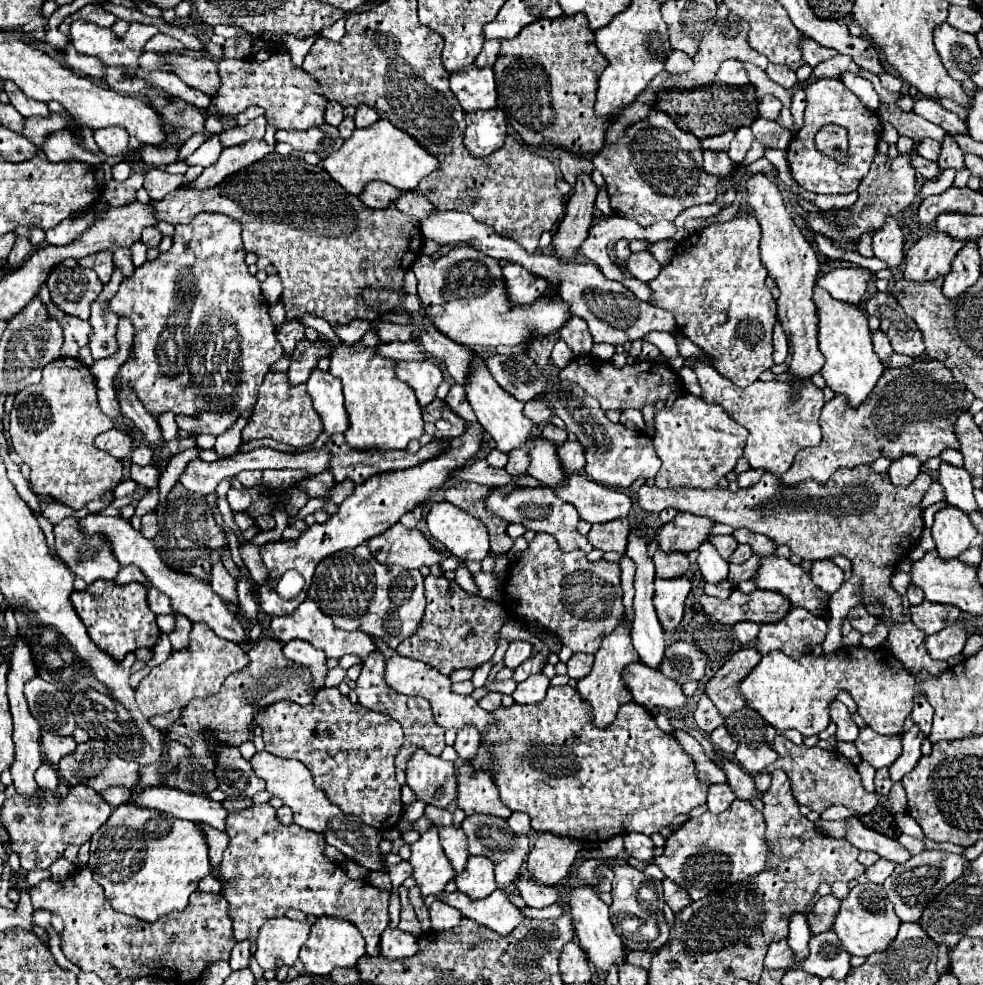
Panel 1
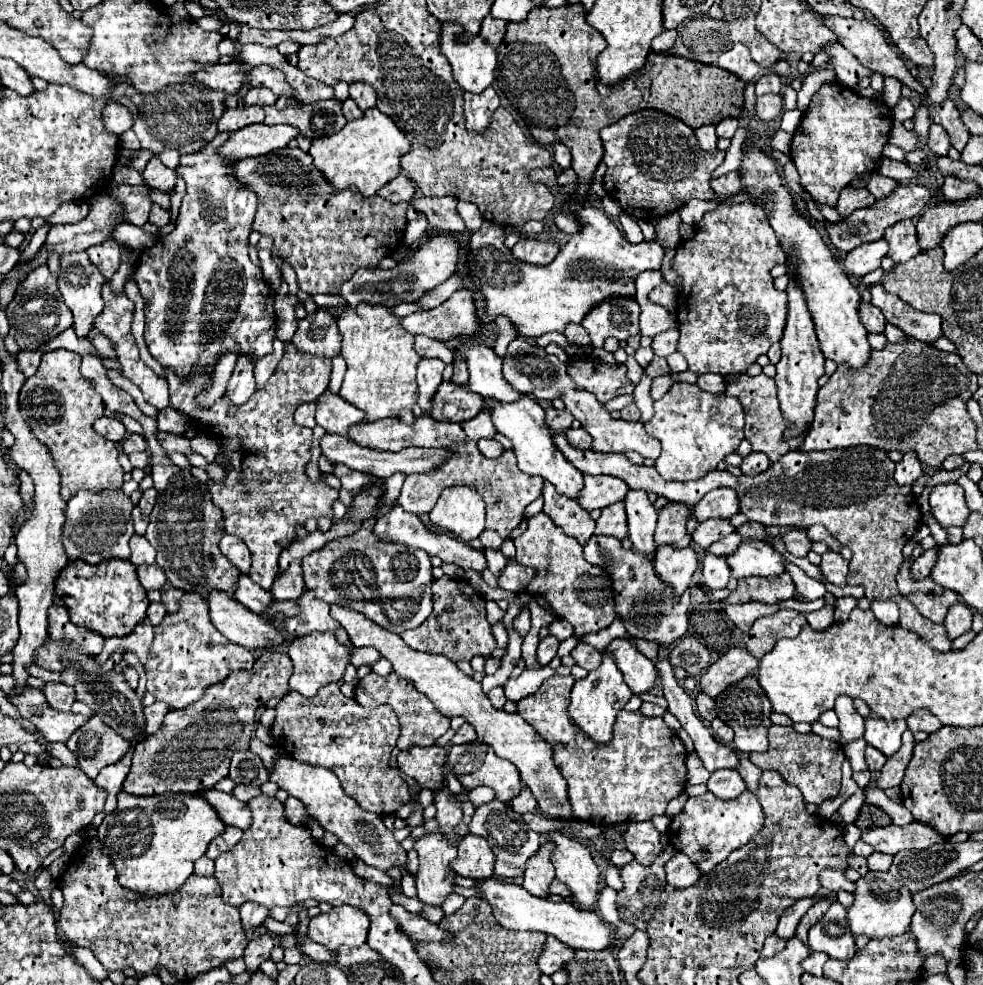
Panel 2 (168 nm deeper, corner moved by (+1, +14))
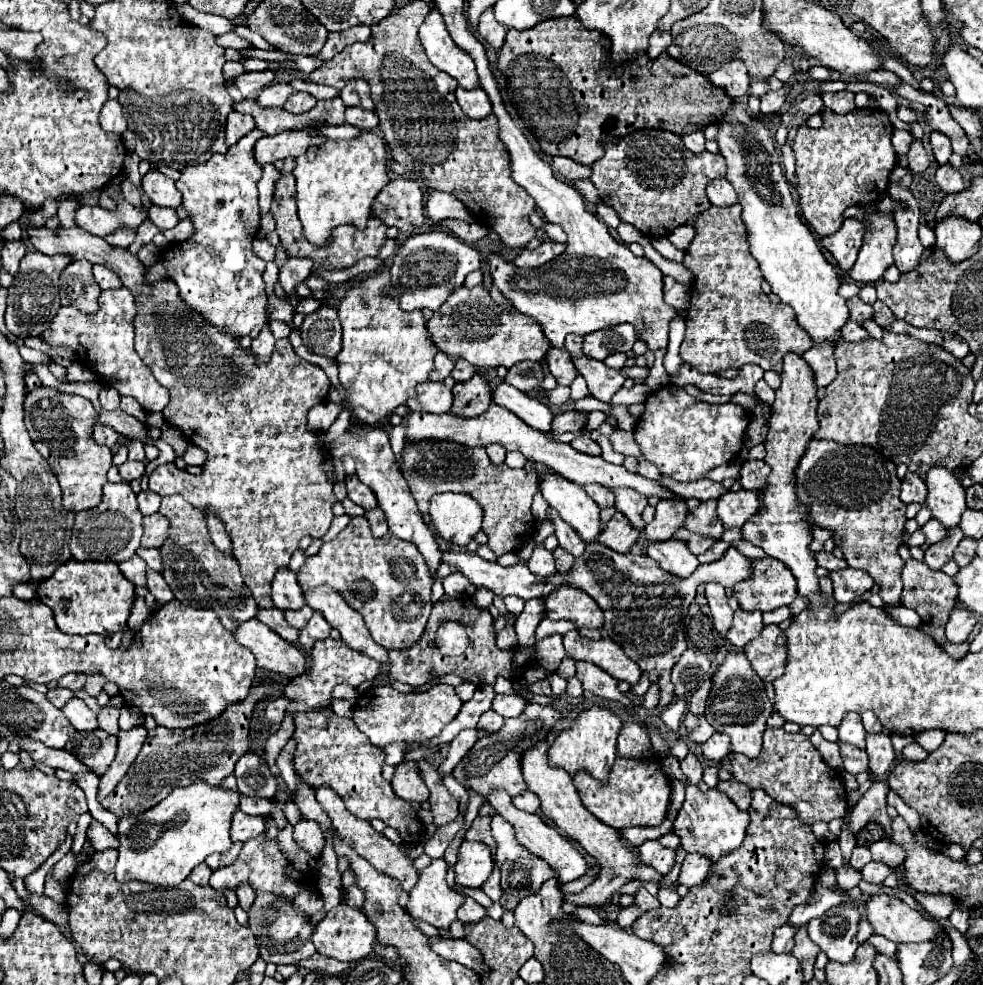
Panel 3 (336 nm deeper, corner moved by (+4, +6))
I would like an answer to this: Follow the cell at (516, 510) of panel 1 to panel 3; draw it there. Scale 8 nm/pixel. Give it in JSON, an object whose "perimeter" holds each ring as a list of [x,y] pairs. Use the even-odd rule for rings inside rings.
{"perimeter":[[[552,508],[548,510],[548,516],[550,516],[552,522],[554,522],[554,528],[556,528],[554,534],[556,534],[558,542],[560,542],[560,548],[566,550],[566,552],[570,552],[574,558],[582,556],[582,552],[584,552],[584,548],[586,548],[586,542],[582,542],[582,538],[574,532],[574,528],[570,528],[570,524],[566,524]]]}

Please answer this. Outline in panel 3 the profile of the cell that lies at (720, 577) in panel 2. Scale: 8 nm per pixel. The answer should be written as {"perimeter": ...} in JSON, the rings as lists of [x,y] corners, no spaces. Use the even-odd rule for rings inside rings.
{"perimeter":[[[716,582],[706,584],[706,600],[708,600],[710,612],[712,612],[714,628],[722,636],[722,640],[726,642],[728,640],[726,634],[728,634],[728,630],[732,626],[732,614],[734,614],[734,610],[728,606],[728,596],[724,592],[724,586],[716,584]]]}

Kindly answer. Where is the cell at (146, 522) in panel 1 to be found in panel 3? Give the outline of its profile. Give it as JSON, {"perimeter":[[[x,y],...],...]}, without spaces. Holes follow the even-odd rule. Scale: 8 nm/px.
{"perimeter":[[[142,490],[138,494],[138,508],[140,508],[140,512],[144,516],[158,512],[158,508],[160,508],[160,496],[156,492],[152,492],[152,490]]]}

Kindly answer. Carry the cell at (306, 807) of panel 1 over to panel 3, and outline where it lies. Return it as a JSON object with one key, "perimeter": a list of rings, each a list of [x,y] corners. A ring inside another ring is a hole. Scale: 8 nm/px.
{"perimeter":[[[326,786],[316,788],[316,800],[318,800],[320,806],[324,808],[324,812],[330,816],[330,820],[332,820],[332,824],[334,824],[334,830],[336,830],[336,834],[338,834],[340,840],[348,842],[348,844],[350,844],[358,854],[362,854],[378,872],[382,872],[382,874],[386,874],[386,876],[398,880],[406,892],[410,892],[410,890],[414,888],[414,884],[418,882],[418,870],[414,868],[412,858],[406,856],[406,852],[402,850],[402,846],[398,846],[398,844],[390,842],[388,838],[384,838],[384,836],[382,836],[380,832],[376,832],[366,820],[360,820],[360,818],[356,818],[354,814],[350,814],[350,812],[346,810],[346,806],[342,804],[340,796],[338,796],[332,788],[326,788]]]}

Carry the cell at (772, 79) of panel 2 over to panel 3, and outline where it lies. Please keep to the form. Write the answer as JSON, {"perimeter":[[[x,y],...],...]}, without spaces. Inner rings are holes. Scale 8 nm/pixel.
{"perimeter":[[[768,76],[768,78],[750,78],[750,94],[754,94],[754,96],[764,96],[766,92],[782,88],[782,86],[784,84],[778,78],[774,78],[774,76]]]}

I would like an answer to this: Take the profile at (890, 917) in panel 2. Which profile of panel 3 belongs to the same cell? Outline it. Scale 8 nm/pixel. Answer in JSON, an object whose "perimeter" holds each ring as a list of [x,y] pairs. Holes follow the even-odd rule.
{"perimeter":[[[872,896],[866,902],[866,910],[874,932],[896,944],[926,942],[942,936],[938,922],[924,918],[918,910],[900,902],[896,896]]]}

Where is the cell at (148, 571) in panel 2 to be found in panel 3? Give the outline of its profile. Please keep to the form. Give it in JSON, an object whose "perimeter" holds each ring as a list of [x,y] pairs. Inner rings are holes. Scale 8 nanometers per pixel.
{"perimeter":[[[132,556],[130,560],[126,562],[120,562],[118,564],[120,572],[132,582],[132,584],[138,584],[138,586],[146,586],[146,574],[144,574],[144,568],[146,568],[146,562],[140,558],[140,556]]]}

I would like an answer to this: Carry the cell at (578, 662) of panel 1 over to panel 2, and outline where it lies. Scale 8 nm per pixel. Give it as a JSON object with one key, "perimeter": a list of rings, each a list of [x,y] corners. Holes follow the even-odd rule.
{"perimeter":[[[579,642],[571,650],[571,656],[575,658],[575,664],[585,670],[593,670],[593,668],[597,668],[597,664],[601,664],[601,652],[597,648],[589,646],[587,642]]]}

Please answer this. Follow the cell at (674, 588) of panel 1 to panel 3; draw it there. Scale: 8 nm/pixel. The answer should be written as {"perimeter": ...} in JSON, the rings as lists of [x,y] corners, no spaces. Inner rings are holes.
{"perimeter":[[[664,540],[664,542],[652,542],[646,550],[650,558],[654,558],[662,568],[668,572],[674,572],[682,578],[690,576],[696,566],[700,564],[698,558],[688,550],[688,546],[680,540]]]}

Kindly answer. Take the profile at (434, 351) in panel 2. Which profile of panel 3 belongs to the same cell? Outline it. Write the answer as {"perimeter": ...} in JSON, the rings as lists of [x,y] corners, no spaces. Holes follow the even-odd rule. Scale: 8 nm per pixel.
{"perimeter":[[[438,352],[436,354],[436,360],[434,360],[434,370],[430,374],[430,380],[436,382],[436,380],[444,380],[446,376],[450,376],[454,368],[454,360],[450,356],[446,356],[444,352]]]}

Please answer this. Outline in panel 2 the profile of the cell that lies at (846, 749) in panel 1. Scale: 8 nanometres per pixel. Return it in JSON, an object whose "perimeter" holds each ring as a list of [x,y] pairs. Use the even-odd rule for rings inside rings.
{"perimeter":[[[863,738],[859,740],[851,740],[843,746],[845,750],[845,756],[853,768],[853,772],[861,772],[861,770],[867,770],[867,764],[865,764],[865,746],[867,742]]]}

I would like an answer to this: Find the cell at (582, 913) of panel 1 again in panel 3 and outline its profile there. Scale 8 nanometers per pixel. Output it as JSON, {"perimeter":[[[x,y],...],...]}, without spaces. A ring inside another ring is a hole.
{"perimeter":[[[492,790],[492,792],[486,796],[486,800],[490,802],[490,806],[492,806],[506,822],[510,822],[510,824],[514,826],[514,830],[516,830],[516,840],[518,840],[522,846],[526,846],[530,852],[534,852],[536,856],[542,856],[542,860],[546,860],[546,862],[550,862],[550,864],[554,864],[554,866],[558,868],[558,872],[560,872],[560,884],[572,882],[572,880],[580,878],[580,876],[586,872],[588,866],[586,866],[586,860],[582,858],[582,854],[580,854],[564,836],[560,836],[554,828],[550,828],[548,824],[544,824],[538,814],[528,814],[528,812],[522,812],[522,810],[514,808],[514,806],[512,806],[512,798],[510,798],[510,794],[508,794],[506,790]]]}

